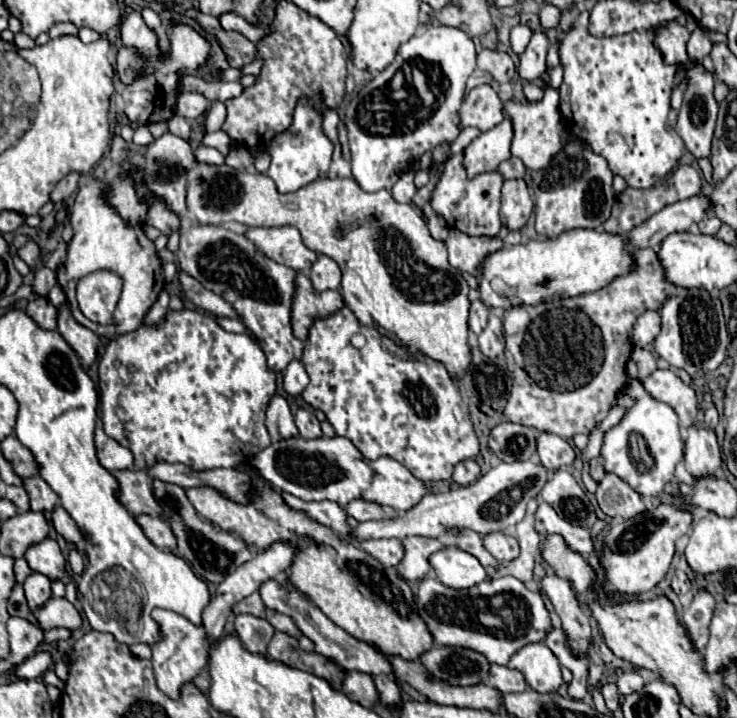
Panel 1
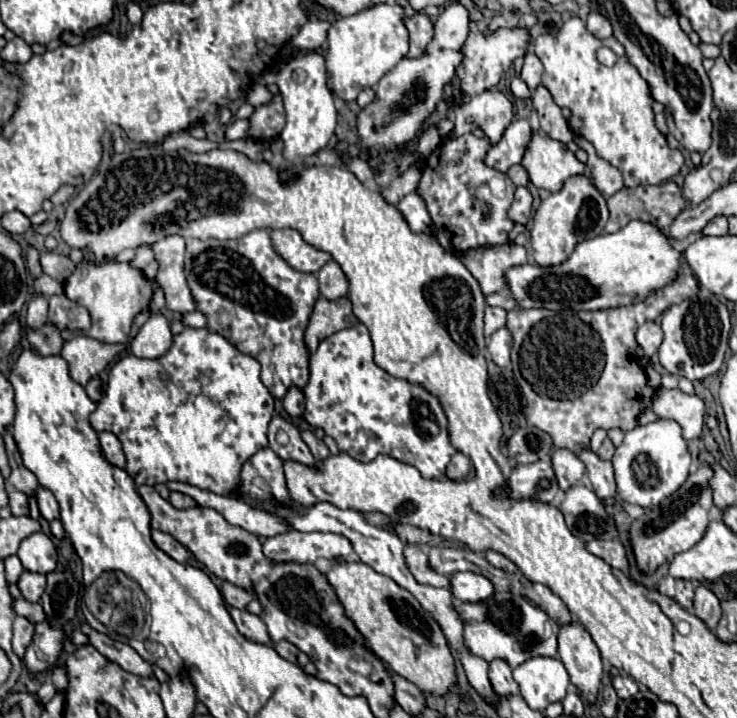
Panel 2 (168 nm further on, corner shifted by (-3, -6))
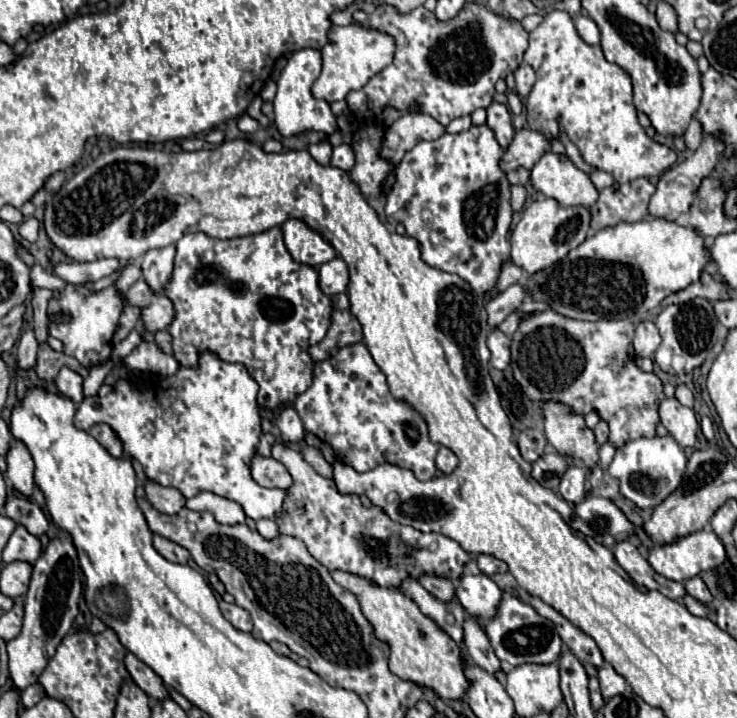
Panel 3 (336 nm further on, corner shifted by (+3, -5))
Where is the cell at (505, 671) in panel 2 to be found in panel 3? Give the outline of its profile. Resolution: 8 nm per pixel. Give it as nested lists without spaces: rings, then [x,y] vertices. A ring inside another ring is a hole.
[[[473,617],[465,619],[465,645],[467,645],[471,661],[479,665],[481,669],[485,669],[487,673],[495,675],[505,685],[505,671],[501,667],[501,661],[493,653],[493,647],[489,645],[485,631]]]

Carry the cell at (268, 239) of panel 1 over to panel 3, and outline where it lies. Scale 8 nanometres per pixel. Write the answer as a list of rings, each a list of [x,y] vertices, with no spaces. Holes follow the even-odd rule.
[[[287,219],[281,225],[285,245],[293,257],[293,261],[309,265],[309,267],[319,267],[331,259],[335,259],[335,249],[313,229],[309,229],[303,221],[299,219]]]

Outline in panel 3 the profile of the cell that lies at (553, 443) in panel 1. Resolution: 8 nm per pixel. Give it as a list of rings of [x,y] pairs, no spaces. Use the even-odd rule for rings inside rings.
[[[569,465],[569,469],[561,475],[561,483],[559,483],[559,495],[575,505],[585,497],[585,471],[579,465]]]

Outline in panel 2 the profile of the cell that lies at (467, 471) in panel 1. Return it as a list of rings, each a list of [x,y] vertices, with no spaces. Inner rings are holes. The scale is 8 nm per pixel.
[[[455,452],[455,454],[451,456],[451,462],[449,462],[445,474],[447,474],[447,478],[451,478],[451,480],[461,480],[461,478],[465,478],[465,476],[469,474],[469,468],[471,468],[469,458],[467,458],[465,454],[461,454],[461,452]]]

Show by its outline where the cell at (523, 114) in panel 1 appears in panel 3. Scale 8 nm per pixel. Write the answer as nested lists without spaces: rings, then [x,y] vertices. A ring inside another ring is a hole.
[[[553,151],[543,153],[543,157],[531,169],[531,183],[545,197],[553,197],[559,205],[585,205],[591,207],[597,201],[597,189],[589,175],[575,167],[575,163],[565,155],[565,159]]]

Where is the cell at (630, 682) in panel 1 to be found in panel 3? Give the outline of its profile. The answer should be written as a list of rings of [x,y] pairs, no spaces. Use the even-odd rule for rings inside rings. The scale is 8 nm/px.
[[[603,665],[599,669],[599,683],[601,683],[601,695],[605,699],[611,699],[625,691],[625,679],[617,675],[611,665]]]

